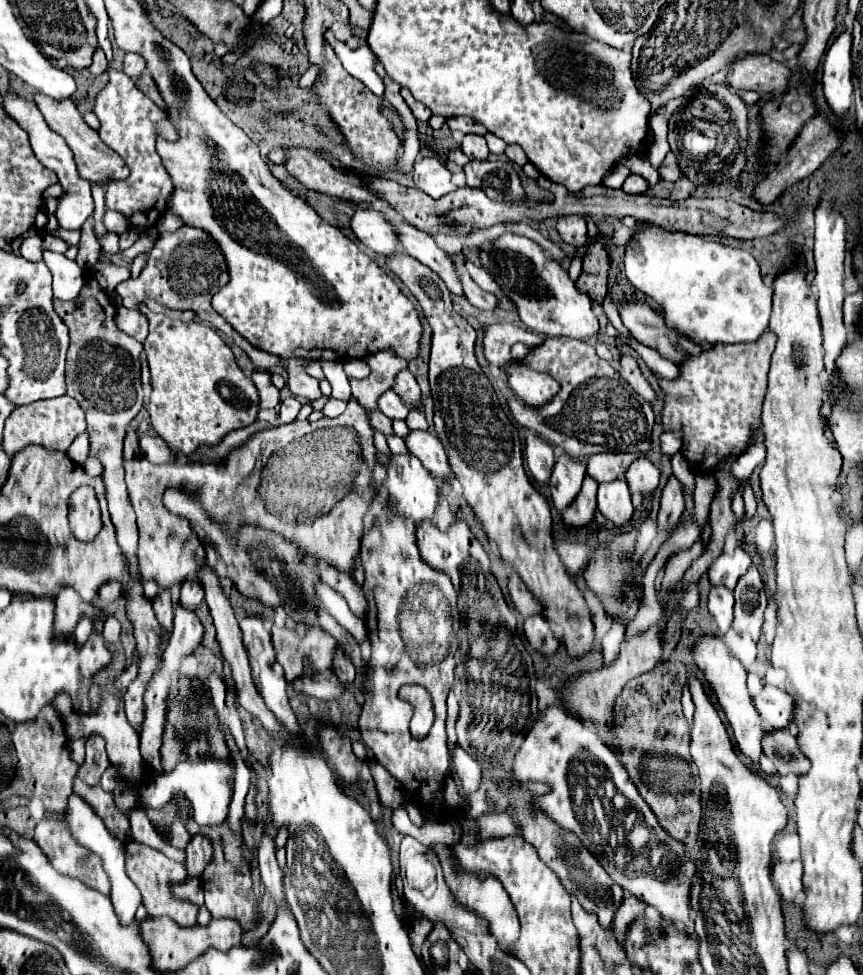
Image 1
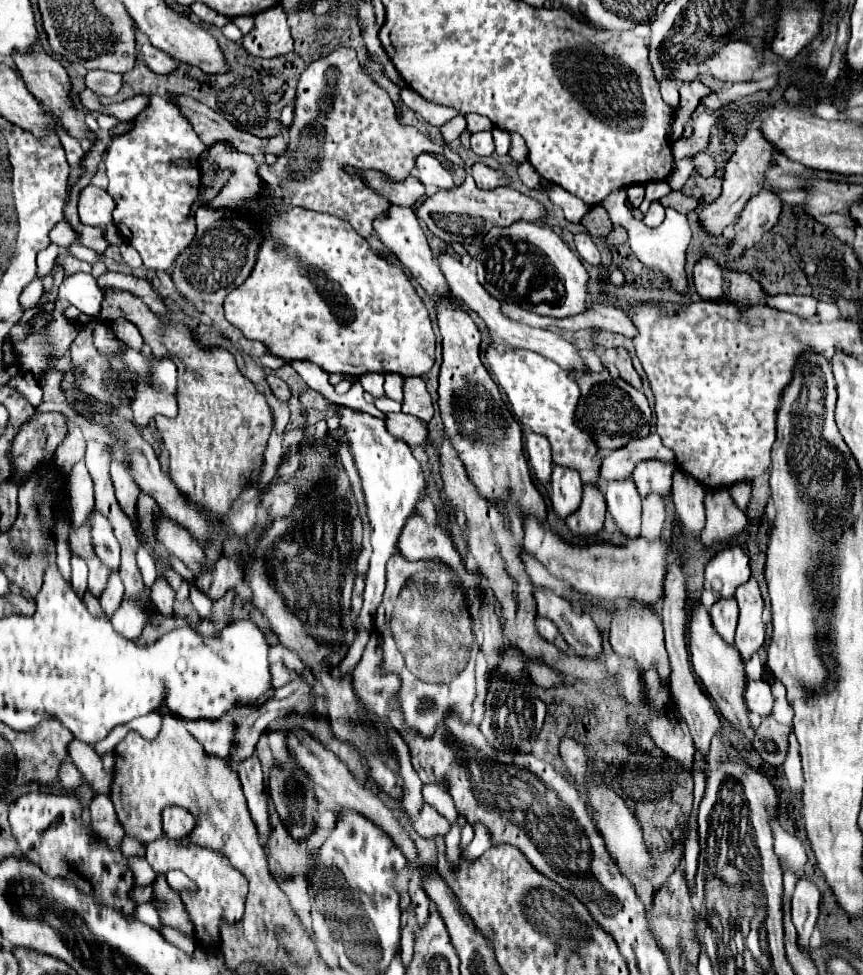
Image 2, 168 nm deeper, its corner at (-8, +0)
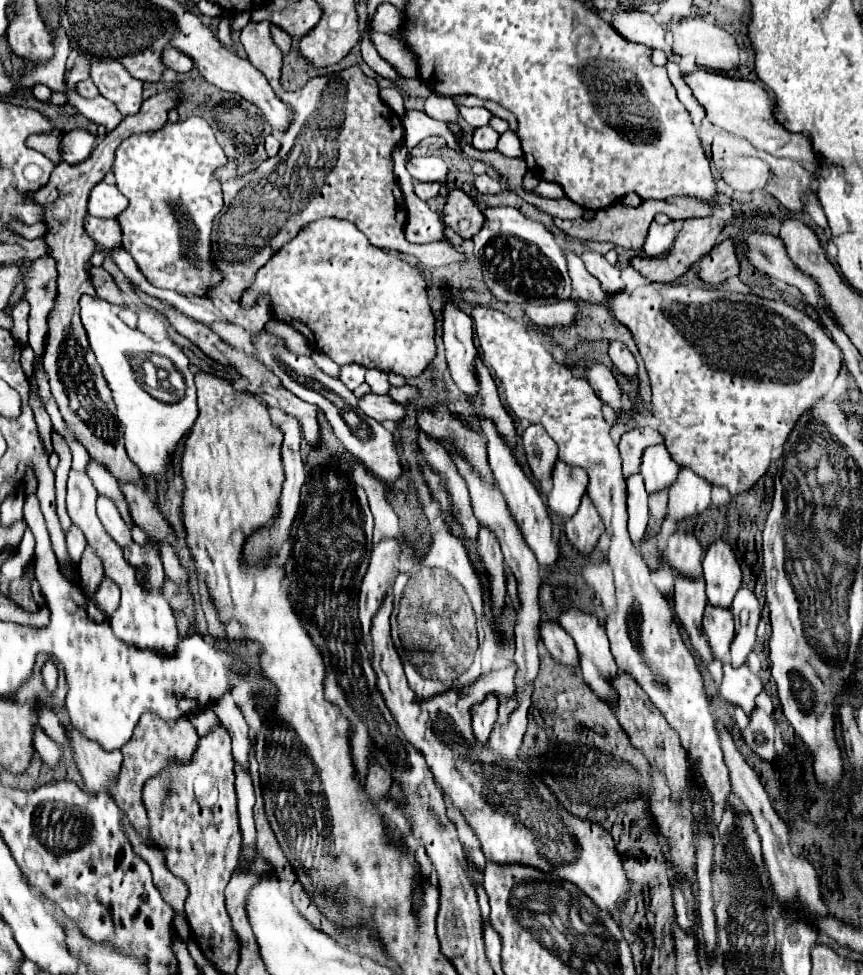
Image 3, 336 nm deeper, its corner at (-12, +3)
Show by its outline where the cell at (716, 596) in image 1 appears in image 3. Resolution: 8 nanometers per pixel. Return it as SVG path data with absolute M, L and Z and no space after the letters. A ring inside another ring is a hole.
M707 604L703 614L703 634L707 644L715 656L715 660L723 662L729 654L729 646L733 640L733 614L727 608L717 608Z

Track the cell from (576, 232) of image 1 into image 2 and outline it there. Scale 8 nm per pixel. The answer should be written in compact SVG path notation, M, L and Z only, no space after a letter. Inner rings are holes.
M577 233L575 235L575 249L583 261L587 261L591 265L601 263L601 253L599 253L599 249L597 249L597 245L589 233Z

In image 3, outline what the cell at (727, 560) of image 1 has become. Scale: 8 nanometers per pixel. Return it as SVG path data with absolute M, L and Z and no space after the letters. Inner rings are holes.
M717 540L707 548L703 578L707 582L707 602L729 608L735 592L741 588L741 568L727 542Z

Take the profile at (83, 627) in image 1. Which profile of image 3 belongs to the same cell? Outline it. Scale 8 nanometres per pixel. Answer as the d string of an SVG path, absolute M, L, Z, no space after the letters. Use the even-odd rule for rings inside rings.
M71 528L65 532L65 542L67 542L67 552L69 552L69 558L77 564L85 546L87 546L87 540L83 536L83 532L79 532L79 528Z

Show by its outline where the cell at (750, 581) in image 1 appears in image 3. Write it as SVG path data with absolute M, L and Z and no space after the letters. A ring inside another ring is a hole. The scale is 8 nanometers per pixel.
M743 586L735 594L731 612L735 616L735 638L731 642L731 664L739 668L745 664L749 652L755 646L755 628L761 618L761 610L759 610L759 602L755 594Z

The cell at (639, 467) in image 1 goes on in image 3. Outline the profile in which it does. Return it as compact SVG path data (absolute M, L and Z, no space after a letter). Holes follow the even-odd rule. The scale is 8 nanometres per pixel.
M665 444L649 446L643 452L641 460L643 460L641 462L641 474L645 478L645 488L649 494L669 488L681 470L679 464L675 464L671 460Z

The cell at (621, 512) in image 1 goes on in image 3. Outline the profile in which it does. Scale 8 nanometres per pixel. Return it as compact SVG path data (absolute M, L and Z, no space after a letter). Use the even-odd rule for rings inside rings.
M633 474L627 478L627 510L629 510L629 534L633 544L637 546L641 544L649 520L647 492L641 474Z

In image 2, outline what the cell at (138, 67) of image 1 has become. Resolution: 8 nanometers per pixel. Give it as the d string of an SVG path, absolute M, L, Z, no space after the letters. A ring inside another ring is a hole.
M145 43L141 47L141 55L145 59L145 65L155 73L171 73L177 67L169 55L163 55L163 51L151 47L151 43Z

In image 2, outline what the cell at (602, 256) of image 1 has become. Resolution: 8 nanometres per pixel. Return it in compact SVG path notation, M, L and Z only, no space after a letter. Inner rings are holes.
M595 207L591 213L587 213L581 219L581 225L589 231L589 235L595 241L603 241L603 237L607 237L611 231L611 221L609 221L609 215L603 207Z

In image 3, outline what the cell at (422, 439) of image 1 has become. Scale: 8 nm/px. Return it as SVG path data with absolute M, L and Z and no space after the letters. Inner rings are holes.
M365 394L359 398L359 408L375 418L377 422L385 422L385 420L393 420L399 422L405 416L405 408L401 404L395 404L395 400L391 400L391 396L381 396L381 394Z

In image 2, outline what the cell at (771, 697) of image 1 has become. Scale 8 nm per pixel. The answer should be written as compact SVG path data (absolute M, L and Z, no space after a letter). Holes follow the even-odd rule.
M759 679L759 681L747 681L745 701L747 701L747 707L749 707L751 713L757 713L761 717L771 715L773 703L775 703L773 691L771 691L771 683L763 681L763 679Z

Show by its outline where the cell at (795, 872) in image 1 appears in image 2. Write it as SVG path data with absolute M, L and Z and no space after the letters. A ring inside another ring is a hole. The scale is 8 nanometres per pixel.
M799 879L791 895L791 917L799 933L799 943L803 947L809 947L809 939L819 915L819 901L819 889L809 879Z

